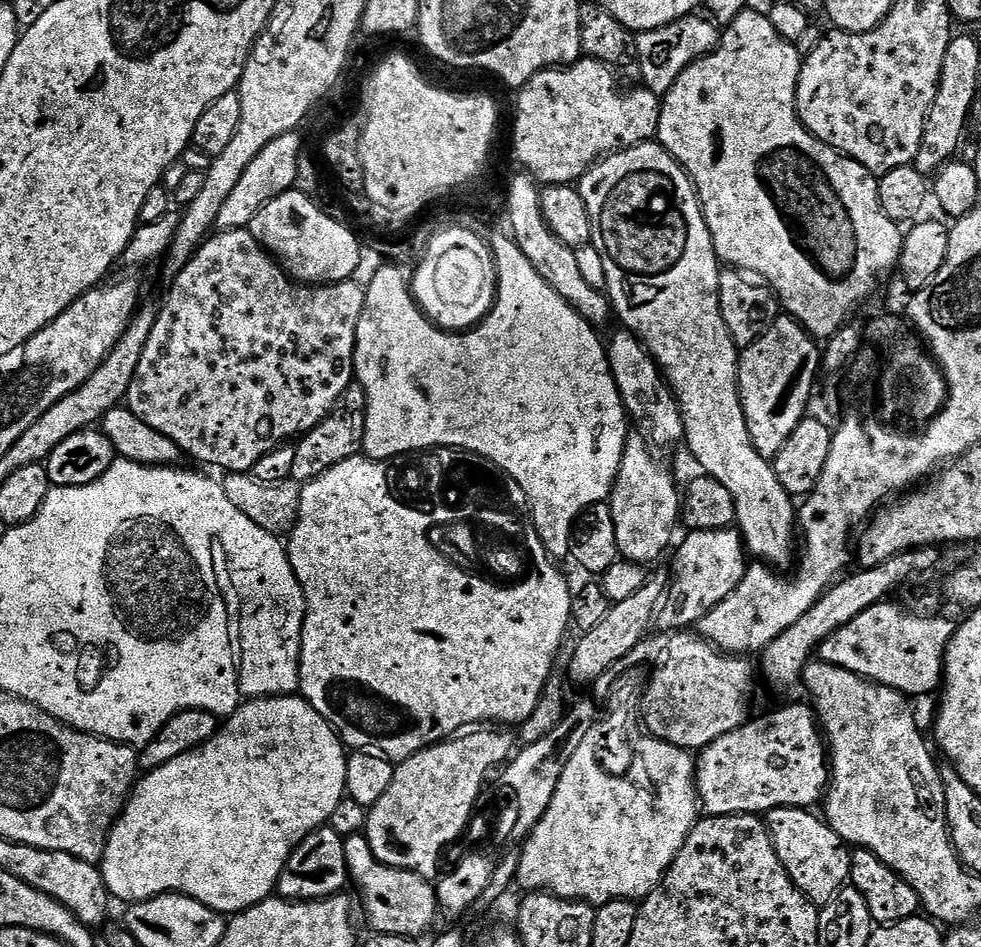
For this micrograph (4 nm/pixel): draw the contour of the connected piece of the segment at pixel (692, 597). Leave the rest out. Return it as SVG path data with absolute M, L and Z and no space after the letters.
M735 527L722 530L689 531L676 552L676 565L670 568L670 583L654 617L661 633L688 630L718 606L742 582L746 567L744 537Z

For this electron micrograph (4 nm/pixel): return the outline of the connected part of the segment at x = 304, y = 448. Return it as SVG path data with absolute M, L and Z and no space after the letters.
M354 382L346 391L342 406L337 407L332 415L327 416L322 423L299 437L294 454L294 470L291 479L307 482L326 474L338 462L346 462L350 458L361 455L364 446L364 427L366 426L365 411L368 407L364 397L364 387Z

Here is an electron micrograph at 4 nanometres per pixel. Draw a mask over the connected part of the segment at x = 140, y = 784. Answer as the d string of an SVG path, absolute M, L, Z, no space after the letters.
M299 694L290 696L262 696L259 700L248 700L242 705L234 715L227 717L217 727L216 733L210 737L204 744L198 748L191 748L186 754L178 754L178 758L170 758L170 762L166 762L162 766L145 771L143 775L137 779L130 795L127 804L124 806L123 812L116 817L116 822L112 826L112 831L108 833L108 841L104 847L104 858L100 861L98 867L100 873L104 875L104 884L108 888L109 897L116 896L123 902L135 902L137 900L149 900L155 896L166 896L169 894L179 894L189 896L198 902L202 902L202 906L213 908L215 912L221 914L235 914L237 912L245 912L250 906L261 904L263 900L269 899L275 893L276 883L282 874L282 870L286 866L286 862L290 858L290 854L302 842L302 838L306 838L306 834L310 834L315 828L325 827L331 821L334 810L338 807L338 802L342 802L346 798L346 766L348 765L349 753L346 751L346 745L339 736L336 735L336 729L331 724L326 722L326 718L322 718L322 714L318 714L318 710L314 710L314 706L310 706L308 701Z

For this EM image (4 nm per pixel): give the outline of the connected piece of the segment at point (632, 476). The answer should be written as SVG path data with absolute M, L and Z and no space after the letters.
M629 435L624 443L620 473L612 487L610 507L621 557L635 564L652 566L667 550L676 532L676 524L678 528L681 523L682 492L676 489L675 478L656 461L657 453L650 447L649 441L640 436Z

